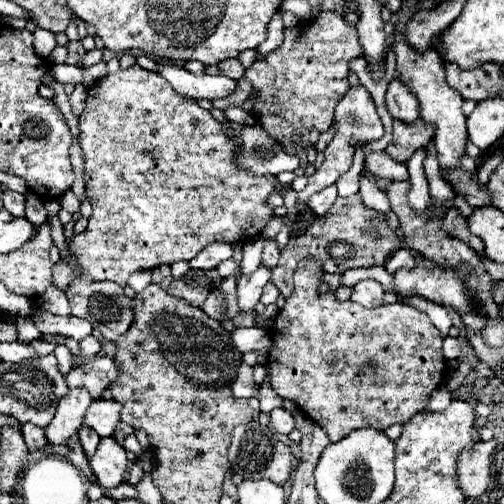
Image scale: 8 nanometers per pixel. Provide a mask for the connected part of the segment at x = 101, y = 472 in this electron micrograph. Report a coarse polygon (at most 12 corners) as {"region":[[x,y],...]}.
{"region":[[102,438],[90,468],[112,490],[124,482],[126,450]]}

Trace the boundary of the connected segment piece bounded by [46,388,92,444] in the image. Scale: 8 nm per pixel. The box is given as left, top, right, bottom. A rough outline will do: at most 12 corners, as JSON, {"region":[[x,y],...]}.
{"region":[[70,388],[46,426],[50,444],[64,444],[80,430],[90,406],[86,388]]}

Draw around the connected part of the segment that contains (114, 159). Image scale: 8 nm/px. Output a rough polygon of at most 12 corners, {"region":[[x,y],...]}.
{"region":[[134,64],[78,116],[88,228],[52,266],[130,274],[254,238],[274,176]]}

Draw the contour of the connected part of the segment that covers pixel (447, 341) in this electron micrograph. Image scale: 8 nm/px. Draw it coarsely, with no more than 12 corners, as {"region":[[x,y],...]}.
{"region":[[444,338],[444,358],[460,356],[460,340]]}

